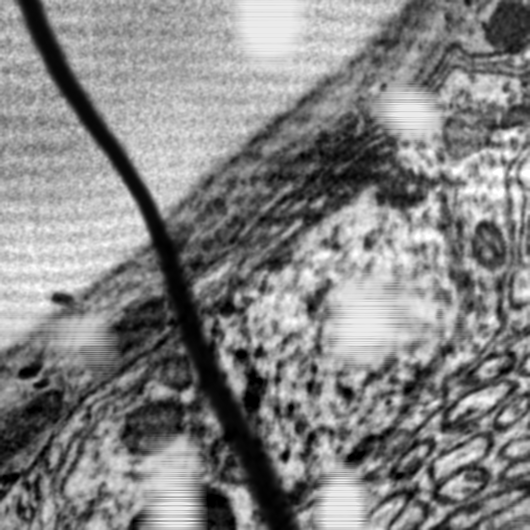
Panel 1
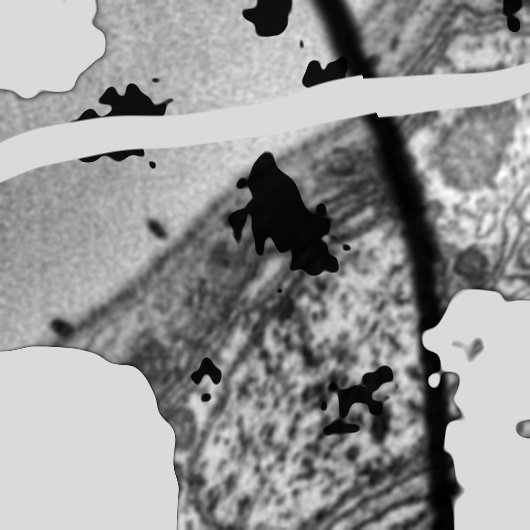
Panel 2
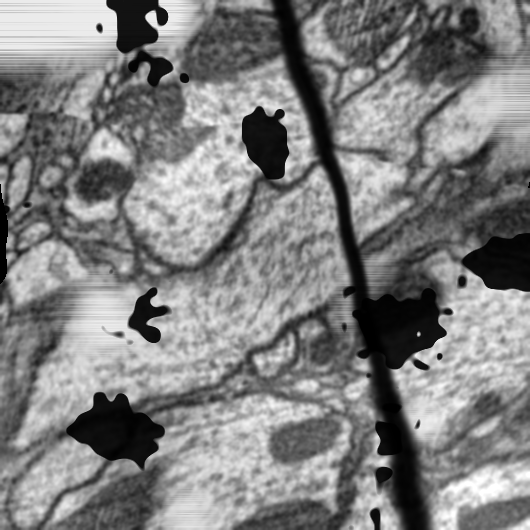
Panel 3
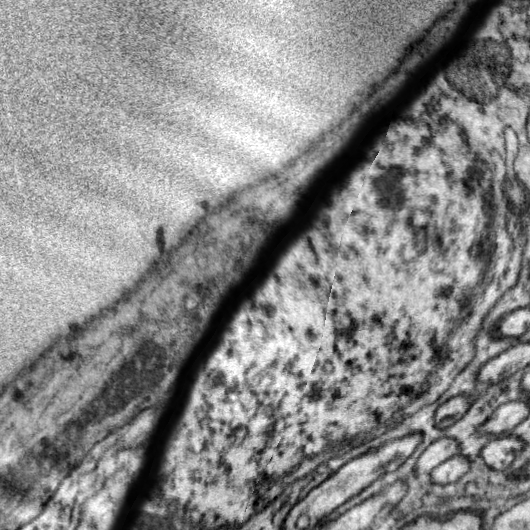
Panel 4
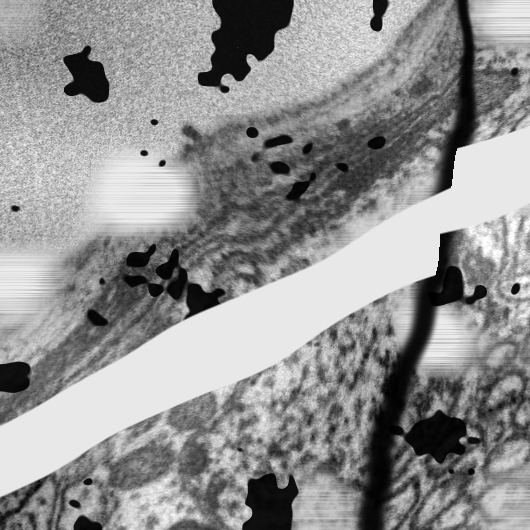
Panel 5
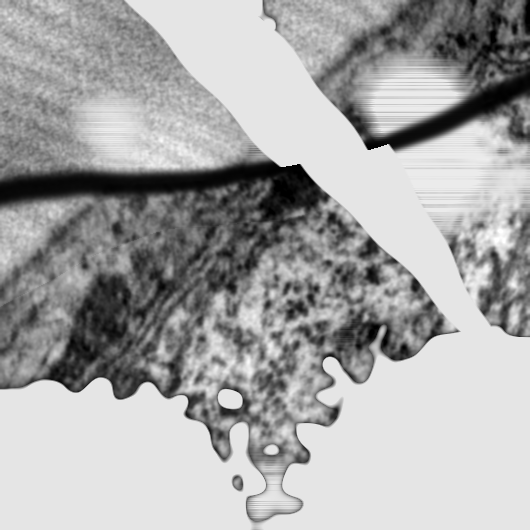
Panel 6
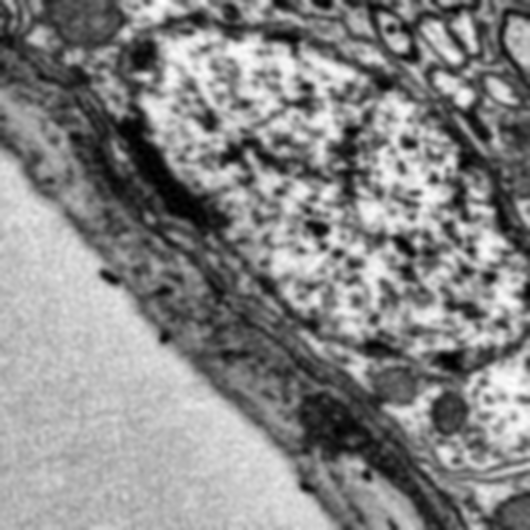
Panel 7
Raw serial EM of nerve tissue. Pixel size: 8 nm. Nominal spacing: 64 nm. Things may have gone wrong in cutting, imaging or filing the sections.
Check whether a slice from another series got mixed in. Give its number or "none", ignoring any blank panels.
3

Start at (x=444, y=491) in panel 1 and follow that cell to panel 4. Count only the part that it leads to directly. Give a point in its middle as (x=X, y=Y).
(x=500, y=452)

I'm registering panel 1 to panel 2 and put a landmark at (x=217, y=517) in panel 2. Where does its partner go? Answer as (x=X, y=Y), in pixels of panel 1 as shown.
(x=219, y=465)

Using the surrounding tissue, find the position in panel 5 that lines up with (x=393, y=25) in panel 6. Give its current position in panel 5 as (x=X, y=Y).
(x=388, y=51)

